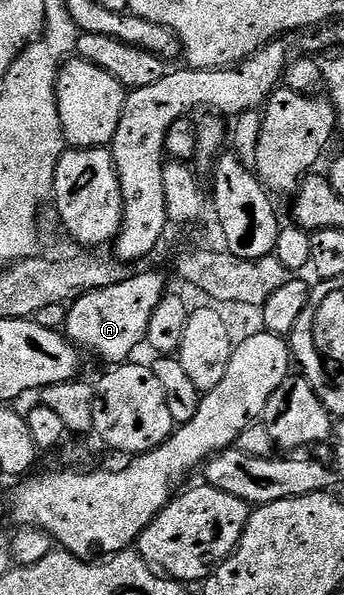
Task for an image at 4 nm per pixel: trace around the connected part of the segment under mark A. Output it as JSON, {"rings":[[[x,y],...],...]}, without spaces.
{"rings":[[[146,270],[143,274],[131,273],[128,280],[112,284],[112,288],[88,292],[69,303],[64,333],[79,351],[87,355],[95,354],[96,357],[110,362],[106,364],[129,363],[130,353],[138,345],[141,347],[145,343],[152,312],[156,312],[167,293],[164,275],[157,274],[154,270]]]}

